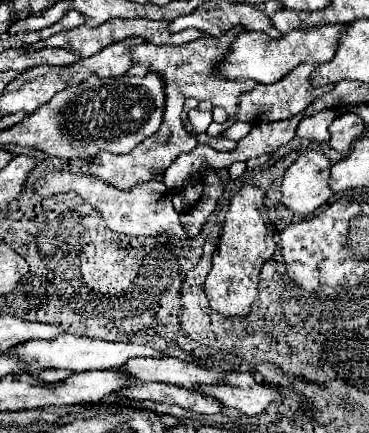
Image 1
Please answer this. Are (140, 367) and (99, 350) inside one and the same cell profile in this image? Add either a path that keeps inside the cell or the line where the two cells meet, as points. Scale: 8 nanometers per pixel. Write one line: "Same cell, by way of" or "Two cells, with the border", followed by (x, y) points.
Two cells, with the border (122, 370), (123, 366), (127, 364), (129, 360), (135, 358), (165, 357)

